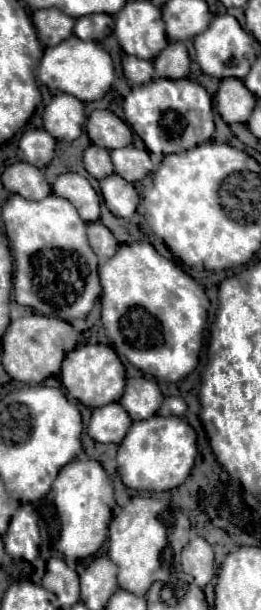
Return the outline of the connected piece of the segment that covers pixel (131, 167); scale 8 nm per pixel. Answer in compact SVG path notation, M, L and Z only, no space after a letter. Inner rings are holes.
M133 145L123 149L113 149L111 159L115 165L115 173L121 175L125 181L141 181L147 177L149 171L153 171L153 163L146 149L137 149Z

